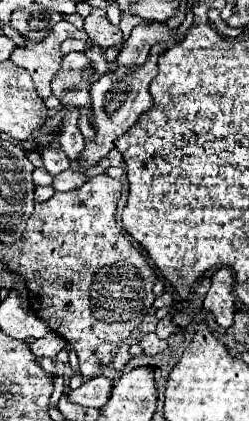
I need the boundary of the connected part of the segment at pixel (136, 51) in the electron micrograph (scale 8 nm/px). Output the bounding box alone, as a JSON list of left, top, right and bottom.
[117,22,179,66]

